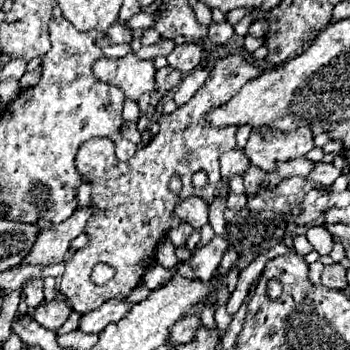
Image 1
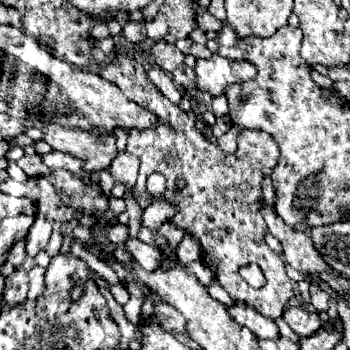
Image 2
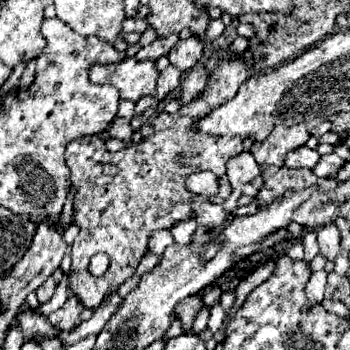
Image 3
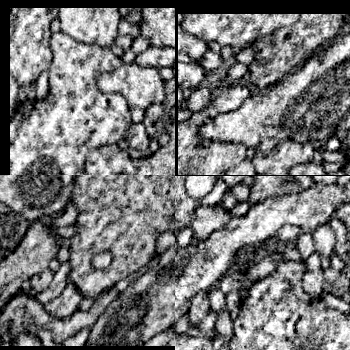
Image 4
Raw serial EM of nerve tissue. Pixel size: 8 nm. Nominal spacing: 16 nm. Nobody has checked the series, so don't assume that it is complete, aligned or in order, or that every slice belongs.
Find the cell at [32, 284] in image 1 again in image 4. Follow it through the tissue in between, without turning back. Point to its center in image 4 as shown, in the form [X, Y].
[43, 280]

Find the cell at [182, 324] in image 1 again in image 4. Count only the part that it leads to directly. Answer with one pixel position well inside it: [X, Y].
[199, 305]

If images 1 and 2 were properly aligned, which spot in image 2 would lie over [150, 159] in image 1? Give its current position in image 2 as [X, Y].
[205, 154]

